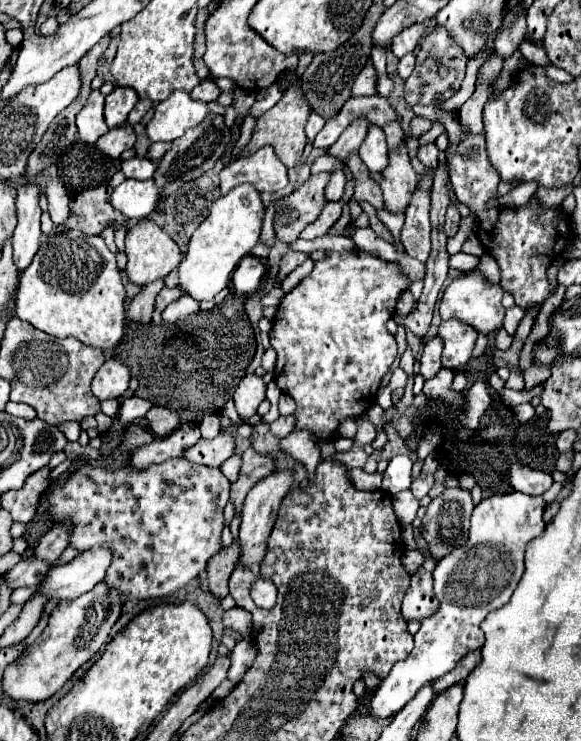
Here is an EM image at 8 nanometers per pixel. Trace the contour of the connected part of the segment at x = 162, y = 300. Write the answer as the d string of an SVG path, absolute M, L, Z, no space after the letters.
M164 288L164 290L162 290L158 296L156 296L156 304L154 304L154 310L162 312L162 310L166 308L166 304L170 304L172 300L176 300L178 296L182 296L182 292L180 292L178 288L172 288L172 290Z

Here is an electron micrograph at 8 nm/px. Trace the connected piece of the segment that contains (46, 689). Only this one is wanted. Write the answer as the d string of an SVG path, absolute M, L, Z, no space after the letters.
M102 582L96 584L84 596L76 600L68 600L68 604L58 604L52 610L40 640L34 646L26 648L20 654L20 658L6 668L4 680L2 680L2 694L14 702L48 700L72 678L72 674L84 662L88 662L100 650L100 646L108 638L112 624L118 620L120 610L122 610L120 598L116 598L116 592L108 592L106 584Z

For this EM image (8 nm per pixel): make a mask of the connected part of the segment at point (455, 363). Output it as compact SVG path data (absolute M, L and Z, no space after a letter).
M446 320L440 324L438 334L444 340L442 366L448 370L460 370L472 358L474 342L478 338L476 330L460 320Z

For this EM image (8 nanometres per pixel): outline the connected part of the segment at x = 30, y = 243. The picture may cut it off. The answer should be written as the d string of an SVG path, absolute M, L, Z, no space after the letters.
M24 184L18 188L16 208L18 208L18 226L12 236L12 248L14 248L14 264L20 272L24 272L32 264L34 254L38 252L42 236L36 184Z

